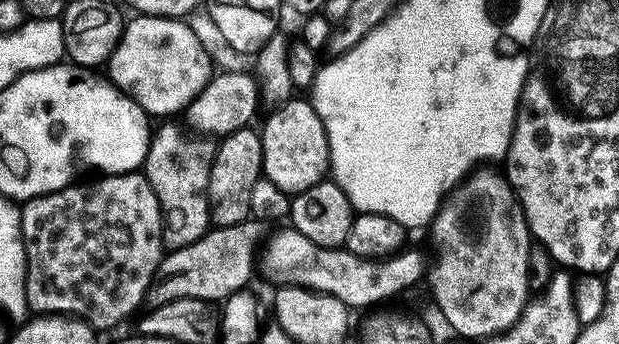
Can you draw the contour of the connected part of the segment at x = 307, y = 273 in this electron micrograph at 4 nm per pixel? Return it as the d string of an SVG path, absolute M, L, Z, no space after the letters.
M292 226L282 227L286 228L280 229L270 241L267 239L261 245L256 260L257 271L262 271L263 278L271 280L274 286L293 286L323 292L332 298L340 298L340 302L344 302L347 308L357 310L381 305L378 304L381 300L390 300L400 295L405 288L412 287L421 276L423 279L424 264L422 268L422 256L418 252L404 250L391 258L365 260L345 247L315 246Z

